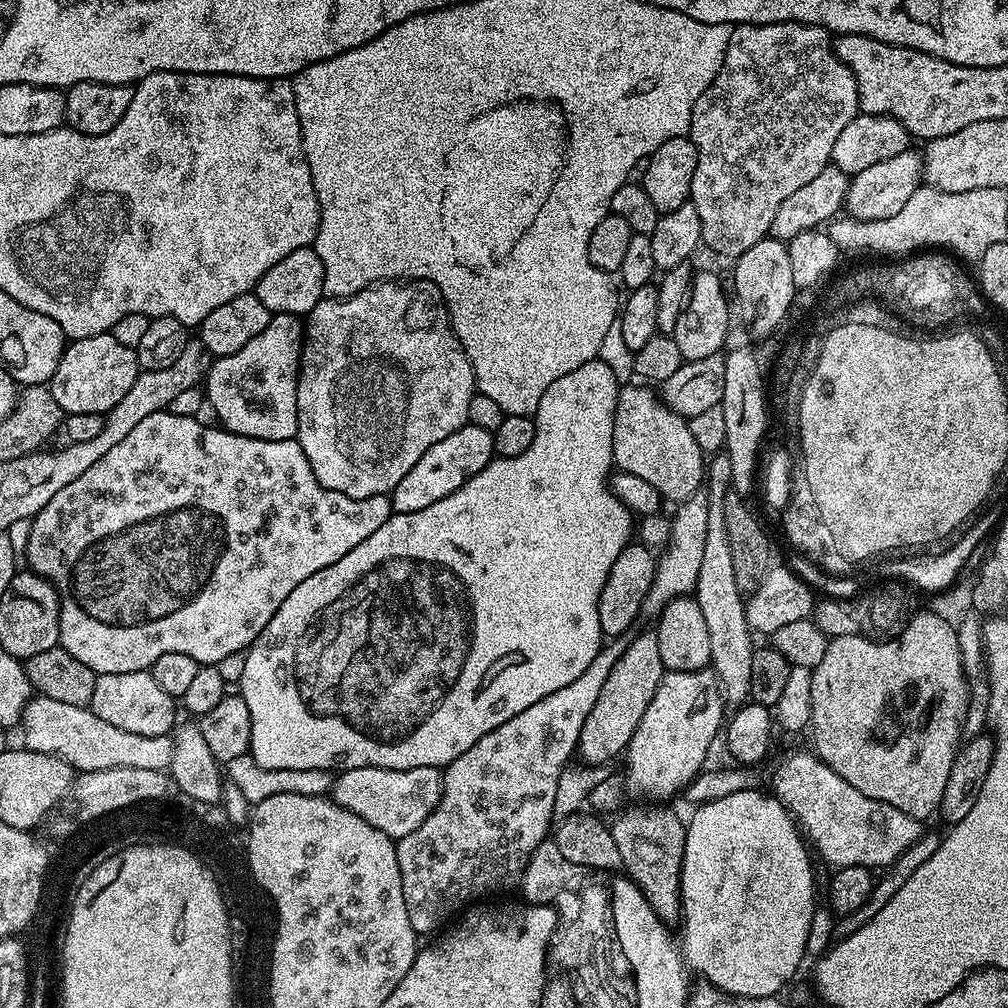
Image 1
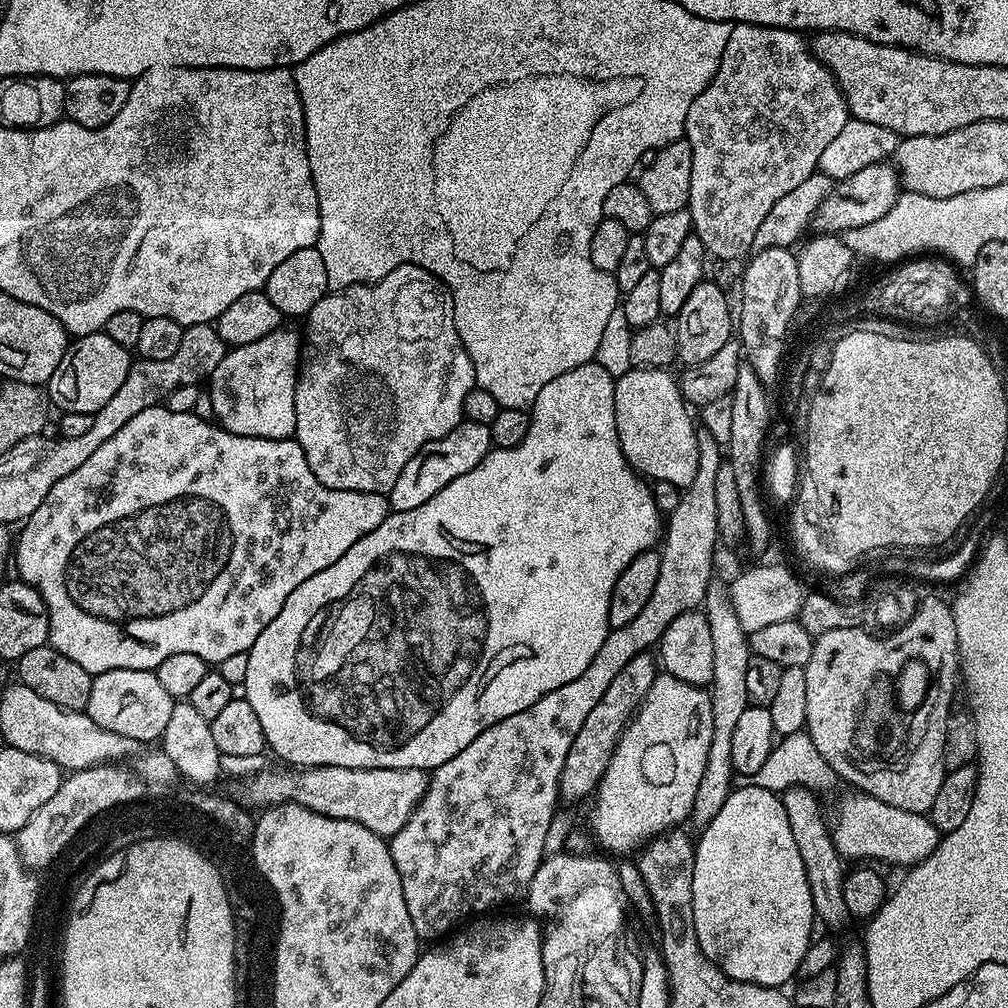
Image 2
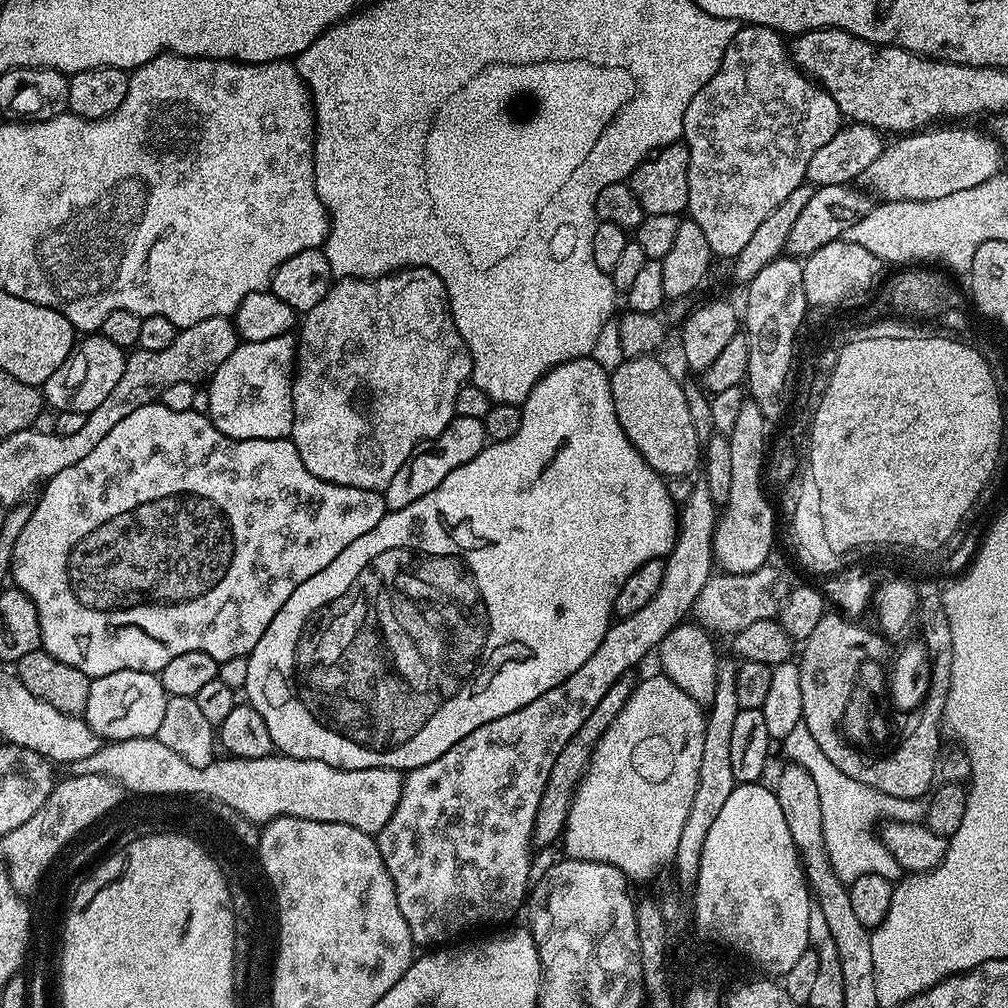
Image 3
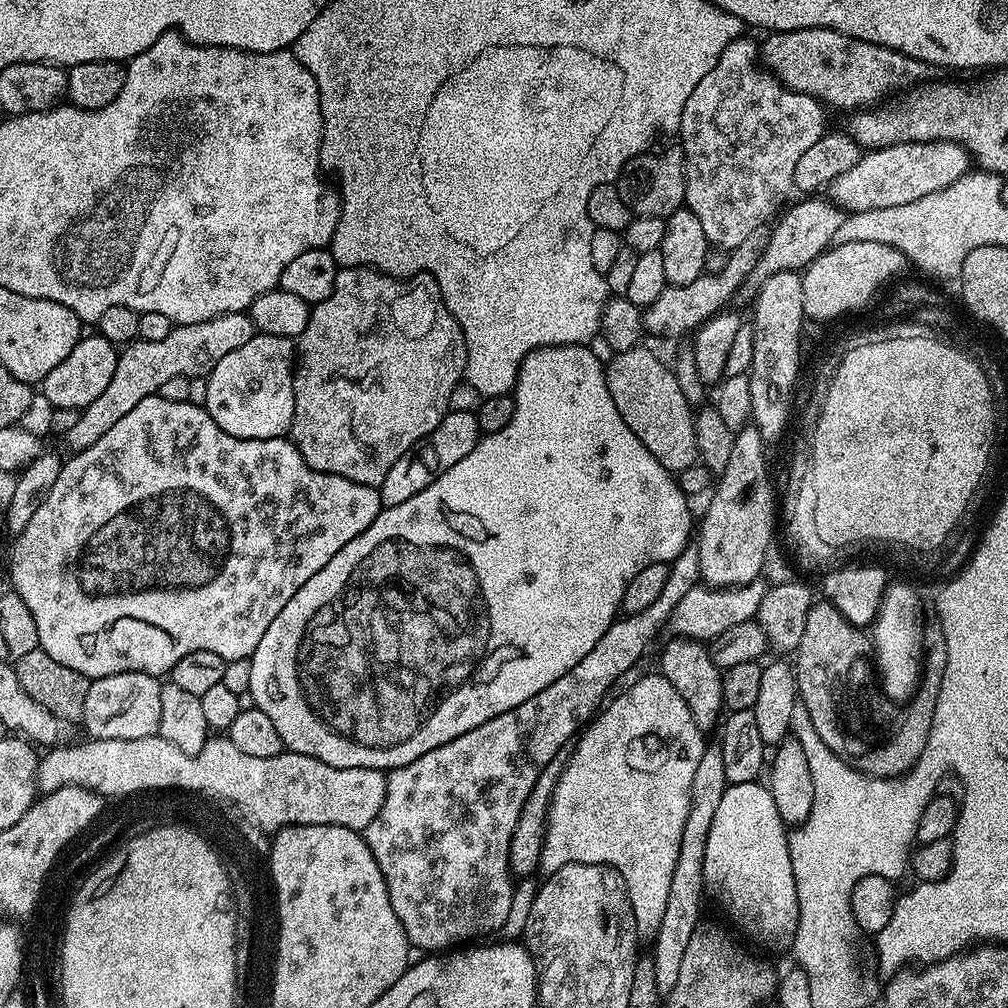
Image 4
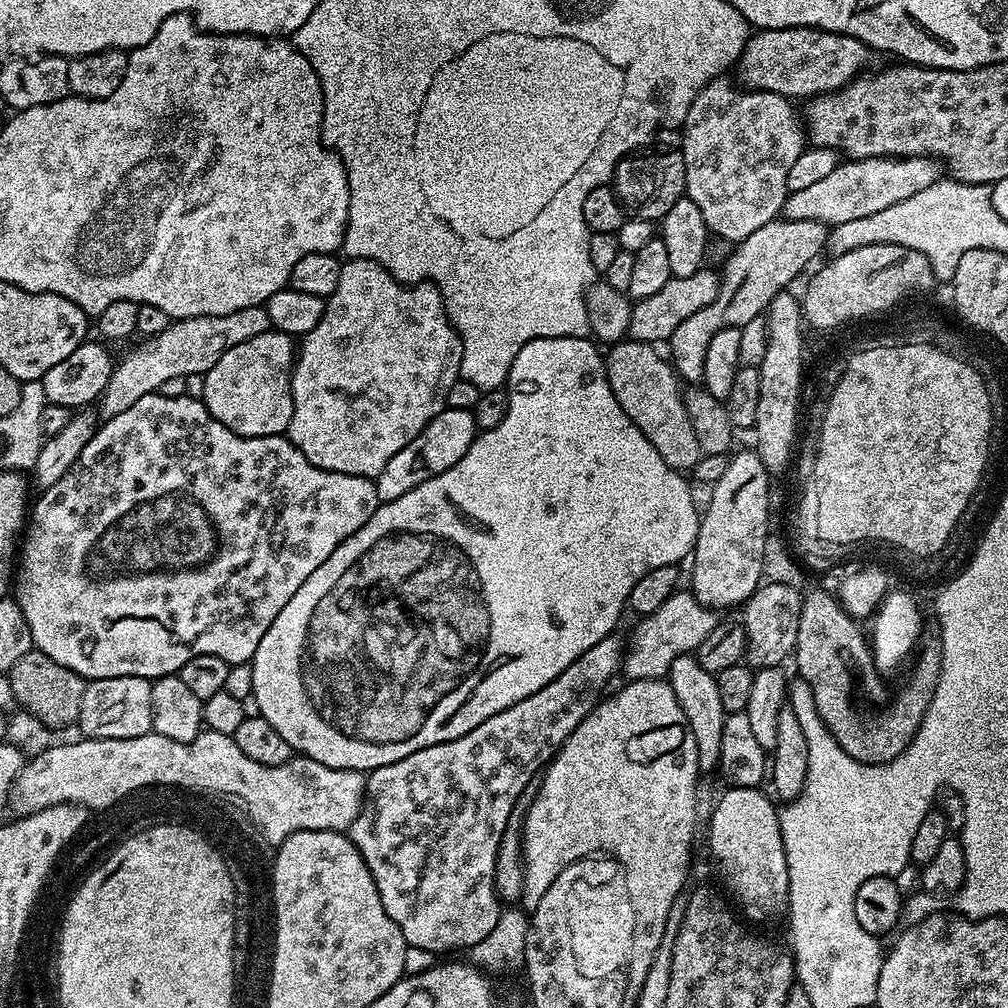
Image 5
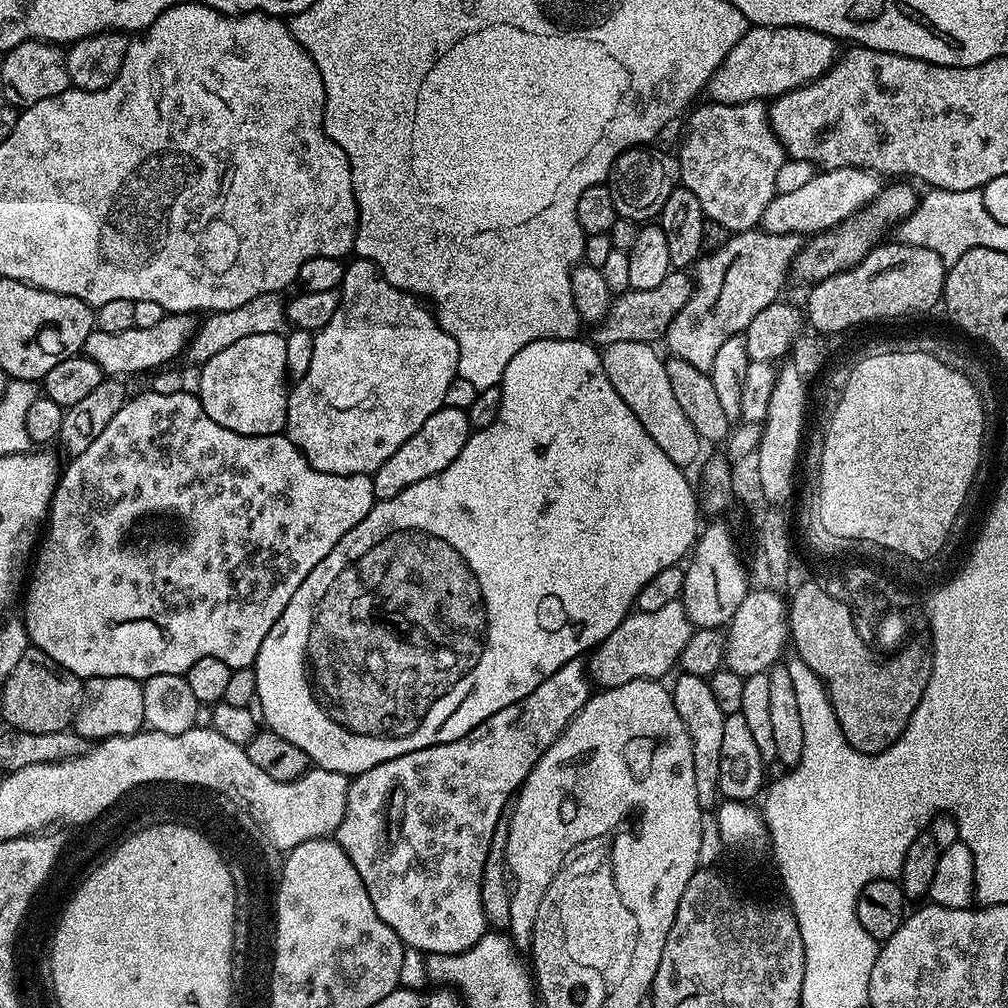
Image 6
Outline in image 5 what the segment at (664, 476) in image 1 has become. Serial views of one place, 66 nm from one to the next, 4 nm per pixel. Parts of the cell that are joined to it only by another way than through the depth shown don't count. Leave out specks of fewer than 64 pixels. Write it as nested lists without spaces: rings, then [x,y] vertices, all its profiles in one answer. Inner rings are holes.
[[[631,338],[611,345],[606,352],[610,390],[634,426],[638,426],[638,430],[650,438],[654,450],[662,454],[662,462],[677,470],[691,470],[699,462],[702,453],[698,438],[694,438],[690,418],[686,418],[682,384],[671,363],[656,352],[659,351],[653,345]]]

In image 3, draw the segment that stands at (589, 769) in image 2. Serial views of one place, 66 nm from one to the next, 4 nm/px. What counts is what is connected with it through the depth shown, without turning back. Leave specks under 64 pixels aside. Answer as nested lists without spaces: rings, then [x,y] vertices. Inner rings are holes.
[[[628,678],[619,680],[614,682],[614,686],[610,686],[610,690],[606,690],[602,702],[598,702],[598,706],[594,706],[594,710],[590,710],[590,718],[586,718],[586,722],[582,722],[582,726],[578,726],[578,734],[574,734],[574,738],[570,738],[570,742],[566,742],[566,746],[562,746],[562,754],[558,754],[558,758],[554,758],[554,767],[550,769],[550,778],[546,782],[546,790],[542,790],[542,802],[538,802],[538,814],[534,818],[532,842],[537,849],[555,845],[561,839],[564,822],[568,817],[568,807],[576,792],[576,785],[579,784],[588,768],[592,749],[602,738],[602,734],[608,729],[610,722],[614,722],[614,718],[622,710],[624,703],[630,698],[634,687],[633,681],[630,681],[631,679]]]

